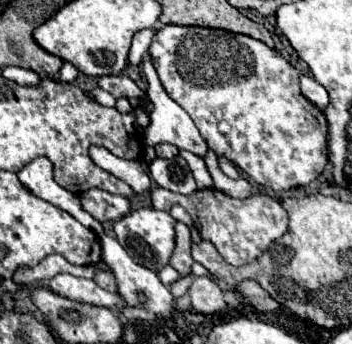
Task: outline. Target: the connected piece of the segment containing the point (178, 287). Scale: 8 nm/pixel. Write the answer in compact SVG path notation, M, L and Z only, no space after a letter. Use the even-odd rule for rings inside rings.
M187 273L187 275L183 275L181 279L177 279L177 281L171 285L173 295L175 295L177 299L179 299L179 297L183 297L183 295L189 291L189 287L191 287L193 279L195 279L195 275L193 275L193 273Z

